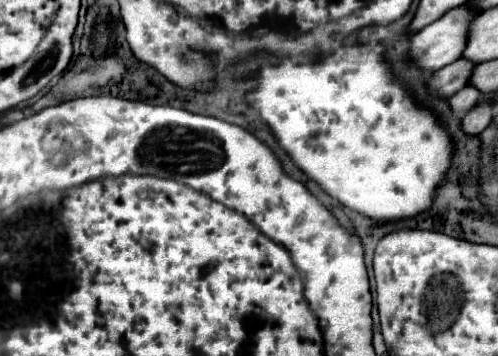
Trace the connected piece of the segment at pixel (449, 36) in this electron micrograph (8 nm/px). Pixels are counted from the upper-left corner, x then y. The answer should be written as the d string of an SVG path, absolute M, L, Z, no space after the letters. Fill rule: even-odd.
M462 4L456 6L452 10L448 10L440 20L428 24L426 28L422 28L420 32L416 32L412 36L412 48L410 54L412 58L418 62L420 68L424 70L438 70L454 60L458 60L462 56L462 50L468 44L468 34L470 34L470 24L478 18L478 8L474 8L472 4Z

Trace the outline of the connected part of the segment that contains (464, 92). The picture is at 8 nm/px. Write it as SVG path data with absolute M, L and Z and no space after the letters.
M472 85L465 86L448 99L448 105L454 112L467 112L479 100L481 93Z

